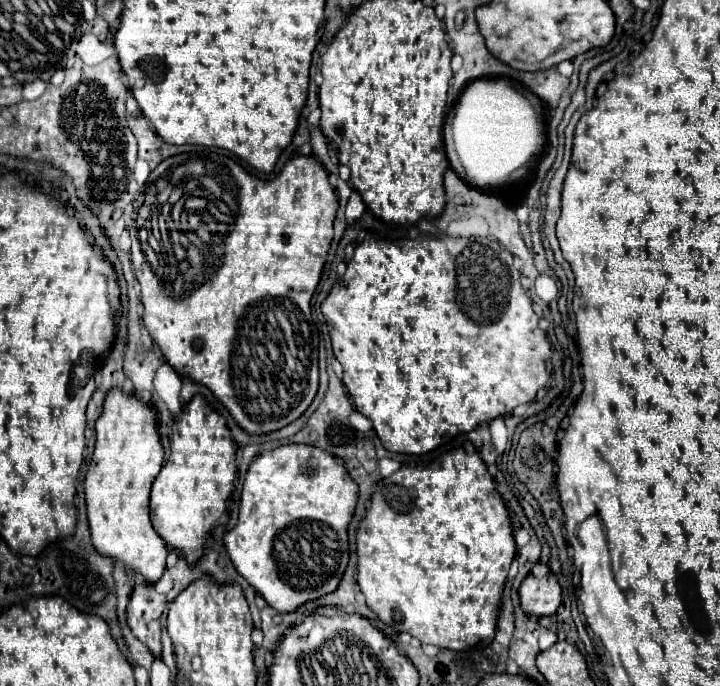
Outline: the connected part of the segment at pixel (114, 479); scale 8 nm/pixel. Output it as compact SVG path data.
M112 389L104 401L104 411L100 419L96 421L96 449L94 449L94 457L90 461L86 479L84 479L88 525L90 525L94 549L100 555L118 561L128 571L140 573L144 583L148 585L154 585L162 577L162 573L166 571L166 555L168 555L168 545L154 531L150 523L150 509L148 509L150 487L156 475L160 473L162 463L164 463L164 449L162 449L160 435L156 429L156 411L144 405L134 395L128 397L122 393L122 389Z

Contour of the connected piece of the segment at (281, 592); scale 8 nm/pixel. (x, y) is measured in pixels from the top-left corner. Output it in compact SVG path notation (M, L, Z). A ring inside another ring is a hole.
M288 443L268 453L258 455L244 479L240 509L236 525L224 533L224 545L240 575L268 601L276 611L294 611L298 605L332 593L348 565L348 523L354 515L358 497L358 485L348 475L344 465L328 455L328 451L304 445Z

